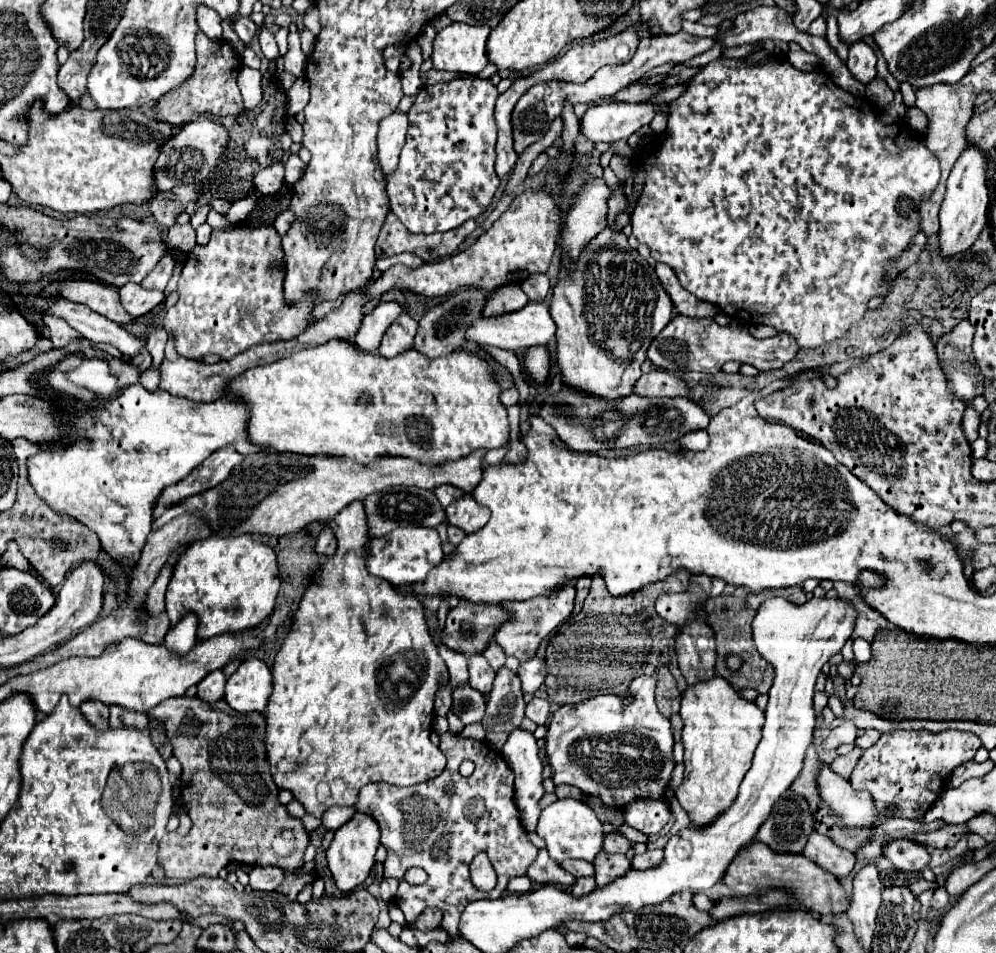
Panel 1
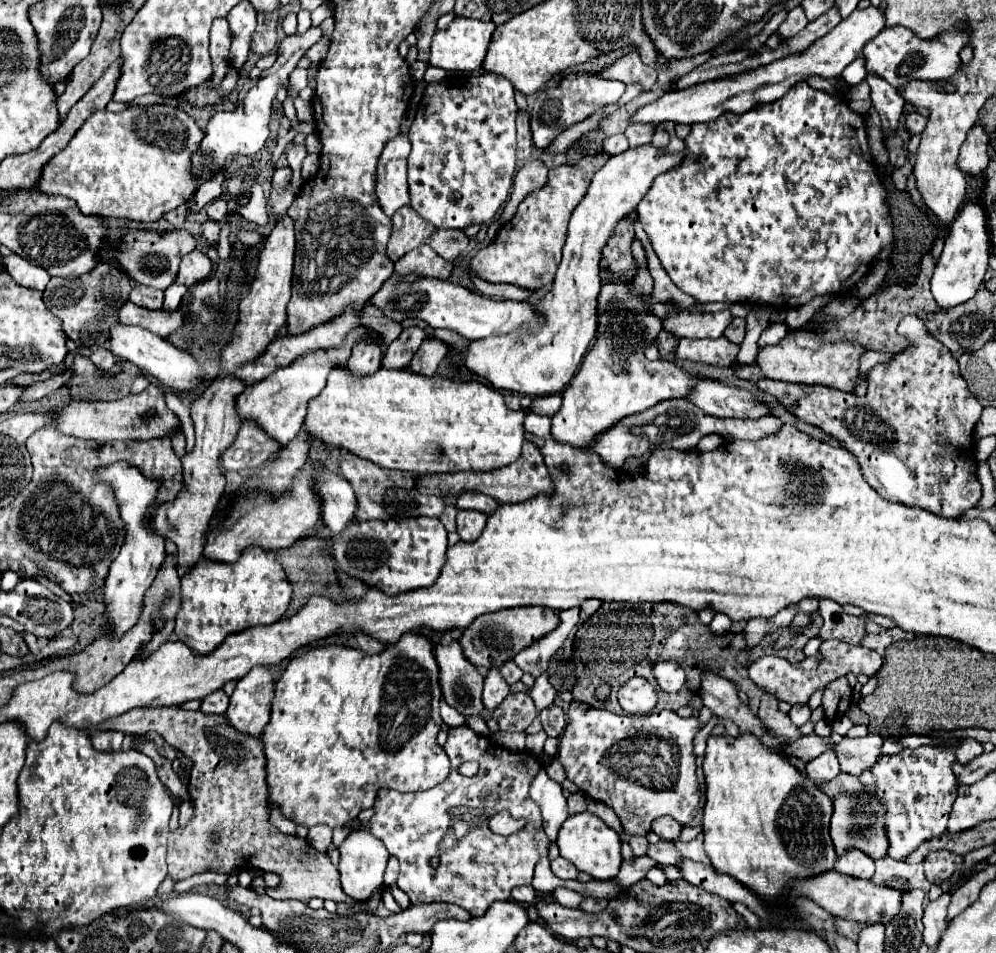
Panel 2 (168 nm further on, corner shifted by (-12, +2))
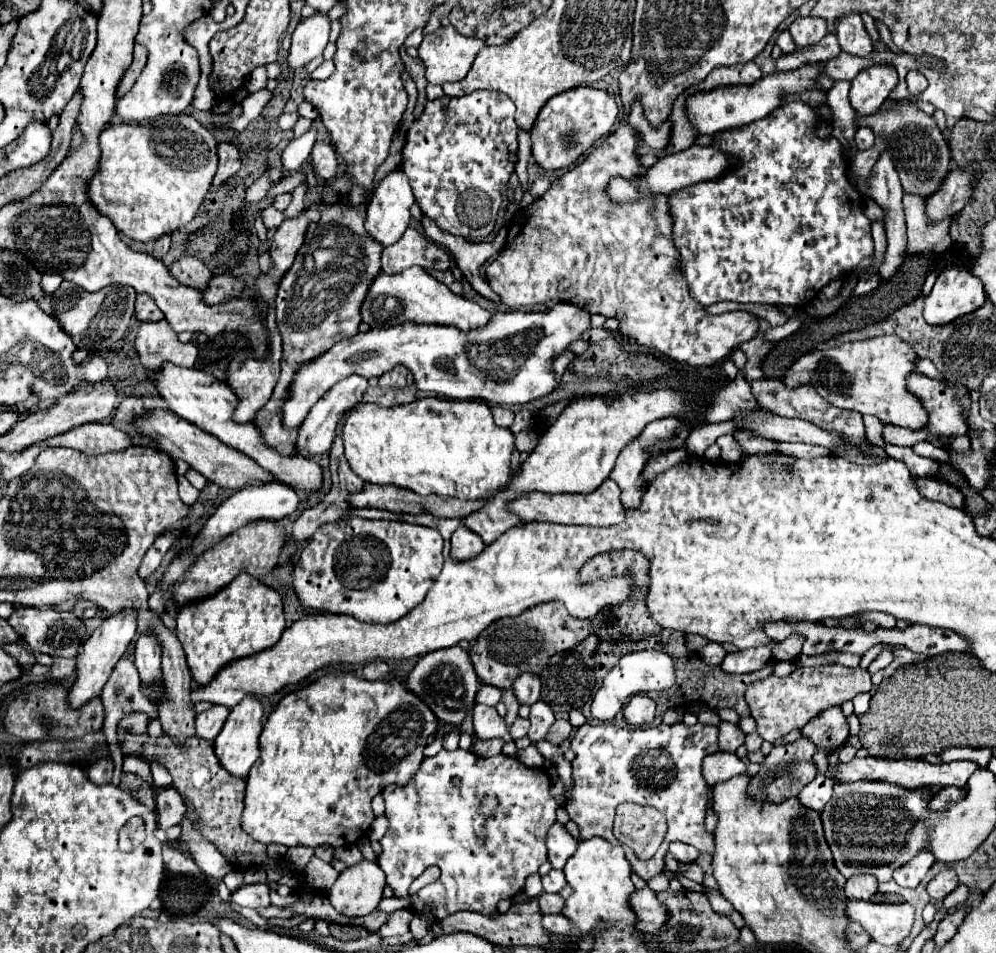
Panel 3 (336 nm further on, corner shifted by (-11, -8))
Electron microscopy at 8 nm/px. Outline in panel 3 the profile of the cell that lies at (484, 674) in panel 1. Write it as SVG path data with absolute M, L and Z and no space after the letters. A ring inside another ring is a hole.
M475 705L475 709L473 709L473 729L475 729L475 737L483 739L483 741L495 739L495 737L502 737L507 742L514 741L508 729L505 729L504 718L499 717L495 707Z

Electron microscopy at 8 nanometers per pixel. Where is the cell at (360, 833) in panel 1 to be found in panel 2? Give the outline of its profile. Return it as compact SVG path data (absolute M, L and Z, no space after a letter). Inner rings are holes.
M356 829L344 839L344 843L338 847L338 851L340 851L338 871L340 871L340 881L342 881L344 893L350 895L354 901L366 901L382 885L382 877L384 877L386 863L390 857L386 847L370 831Z

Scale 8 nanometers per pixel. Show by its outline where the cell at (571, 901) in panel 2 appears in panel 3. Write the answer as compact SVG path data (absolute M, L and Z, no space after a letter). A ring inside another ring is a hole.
M541 893L539 895L539 907L541 907L541 913L561 913L563 911L563 897L561 895L549 895L549 893Z

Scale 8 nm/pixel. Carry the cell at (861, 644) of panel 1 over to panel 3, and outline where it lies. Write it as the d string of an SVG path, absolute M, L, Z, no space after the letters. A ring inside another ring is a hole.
M833 663L821 667L797 667L787 677L771 675L759 679L747 687L745 701L749 705L751 717L757 723L757 733L771 743L793 729L801 729L805 723L815 719L821 711L829 707L841 707L845 701L851 701L855 695L871 691L871 687L873 687L871 677L861 667L849 669L839 663Z

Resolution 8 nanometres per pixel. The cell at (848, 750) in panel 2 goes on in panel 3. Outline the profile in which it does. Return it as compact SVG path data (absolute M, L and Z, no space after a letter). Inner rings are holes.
M855 757L851 763L839 763L837 765L837 773L839 773L839 781L859 781L859 779L873 779L873 781L887 781L887 783L897 783L897 785L905 785L905 787L959 787L963 789L967 785L967 779L973 775L973 771L977 771L979 765L973 761L957 761L957 763L943 763L943 765L931 765L927 761L915 759L915 761L889 761L889 759L877 759L877 757Z

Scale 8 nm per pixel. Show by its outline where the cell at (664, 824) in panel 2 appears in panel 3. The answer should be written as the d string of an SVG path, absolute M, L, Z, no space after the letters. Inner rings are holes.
M671 843L669 853L681 863L693 863L699 857L699 851L691 845L685 845L685 843Z

